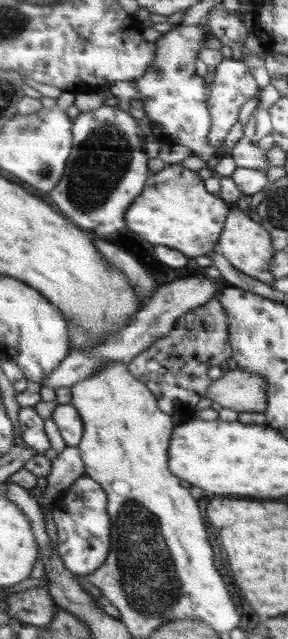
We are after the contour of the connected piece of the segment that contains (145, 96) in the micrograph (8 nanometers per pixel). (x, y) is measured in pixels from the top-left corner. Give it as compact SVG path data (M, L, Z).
M194 24L194 26L178 25L178 28L164 33L156 40L156 56L152 62L152 68L148 68L145 75L135 78L134 86L142 93L138 102L142 107L141 115L145 115L151 122L158 124L161 132L171 144L179 144L191 148L195 156L202 161L215 158L218 147L207 143L207 134L211 128L210 110L206 100L211 95L208 84L194 72L194 62L198 58L198 50L202 48L202 42L206 40L206 26Z

